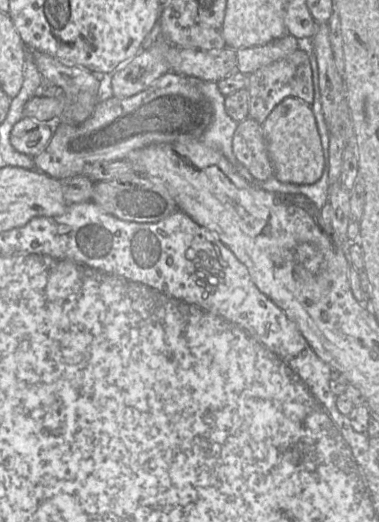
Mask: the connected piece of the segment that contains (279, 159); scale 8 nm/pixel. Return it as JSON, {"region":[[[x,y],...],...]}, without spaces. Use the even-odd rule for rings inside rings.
{"region":[[[294,97],[285,98],[263,122],[262,133],[274,176],[280,182],[308,185],[320,179],[324,164],[323,148],[311,105]]]}

